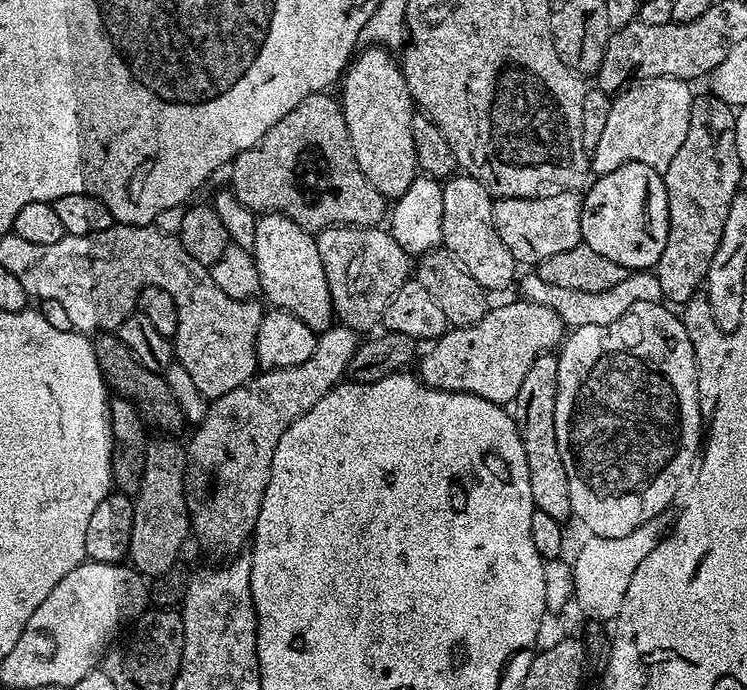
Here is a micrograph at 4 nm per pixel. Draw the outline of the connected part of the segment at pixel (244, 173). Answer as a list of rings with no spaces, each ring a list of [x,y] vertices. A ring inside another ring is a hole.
[[[327,91],[311,92],[306,98],[302,98],[302,102],[298,102],[298,106],[294,106],[294,110],[290,110],[282,118],[278,118],[278,122],[274,122],[274,126],[270,126],[270,130],[266,130],[266,134],[262,134],[262,138],[256,144],[255,148],[248,148],[244,152],[238,153],[235,160],[232,161],[230,167],[232,169],[232,178],[230,187],[232,193],[238,198],[238,202],[242,202],[242,206],[251,208],[257,214],[265,212],[277,212],[286,218],[290,218],[294,222],[298,222],[298,226],[302,226],[306,231],[313,234],[321,232],[324,228],[334,228],[337,226],[351,226],[354,228],[371,228],[381,223],[380,219],[386,216],[386,201],[382,194],[378,194],[378,190],[374,190],[374,186],[370,186],[370,182],[366,178],[366,174],[362,174],[362,170],[358,166],[358,162],[354,158],[354,150],[350,146],[350,134],[346,130],[346,118],[344,117],[344,109],[340,107],[340,101],[335,95],[329,94]]]

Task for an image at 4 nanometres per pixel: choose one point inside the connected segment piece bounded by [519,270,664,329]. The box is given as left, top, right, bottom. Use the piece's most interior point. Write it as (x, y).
(577, 308)

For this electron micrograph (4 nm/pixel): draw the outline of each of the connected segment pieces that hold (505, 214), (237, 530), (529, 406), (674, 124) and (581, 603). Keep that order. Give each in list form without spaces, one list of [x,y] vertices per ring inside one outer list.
[[[559,192],[549,196],[534,198],[493,199],[494,230],[498,230],[498,238],[506,242],[506,250],[514,254],[521,265],[539,266],[546,258],[554,254],[562,254],[562,250],[574,250],[574,246],[582,243],[582,206],[581,193]]]
[[[339,322],[333,323],[331,328],[319,333],[316,337],[316,345],[314,346],[314,354],[310,354],[310,358],[306,358],[306,362],[298,362],[298,366],[286,366],[285,368],[269,368],[261,371],[259,374],[247,380],[242,386],[238,386],[238,390],[230,390],[230,394],[222,394],[217,400],[211,401],[206,410],[205,417],[195,425],[194,433],[189,440],[186,440],[186,460],[190,465],[190,471],[186,476],[186,483],[184,485],[184,497],[188,500],[188,515],[190,517],[190,532],[193,537],[197,536],[200,539],[200,544],[208,552],[232,552],[228,554],[236,554],[241,551],[240,548],[249,543],[253,539],[256,531],[256,523],[258,522],[258,510],[262,510],[262,498],[266,486],[270,482],[270,466],[272,459],[276,453],[278,446],[278,438],[282,438],[282,434],[286,434],[286,430],[294,421],[302,414],[306,414],[306,410],[310,410],[310,406],[314,406],[314,402],[318,402],[331,389],[335,388],[337,384],[345,379],[348,363],[350,358],[354,358],[356,349],[358,347],[357,329],[347,328],[344,324]]]
[[[546,351],[534,358],[522,390],[514,401],[514,419],[522,438],[522,450],[526,450],[526,466],[530,466],[530,494],[532,507],[542,514],[561,522],[573,519],[570,506],[570,478],[566,478],[566,465],[562,462],[562,450],[558,450],[558,434],[554,430],[554,406],[558,398],[559,355]]]
[[[669,76],[646,78],[629,84],[612,101],[610,114],[606,117],[606,127],[602,130],[595,152],[590,156],[591,171],[596,176],[605,176],[610,174],[610,170],[618,170],[618,166],[628,162],[642,162],[663,174],[674,159],[674,154],[678,154],[678,149],[682,147],[682,142],[686,139],[686,130],[690,130],[690,106],[694,95],[692,88],[693,85],[689,81]]]
[[[661,514],[650,518],[650,522],[638,526],[638,530],[622,538],[589,535],[588,541],[581,546],[580,553],[572,564],[575,606],[577,604],[582,611],[589,612],[597,621],[615,621],[616,615],[624,605],[626,586],[630,586],[630,578],[634,578],[634,570],[638,570],[638,562],[642,562],[642,558],[646,558],[646,554],[650,554],[650,550],[658,546],[658,542],[664,539],[669,528],[669,517]]]

